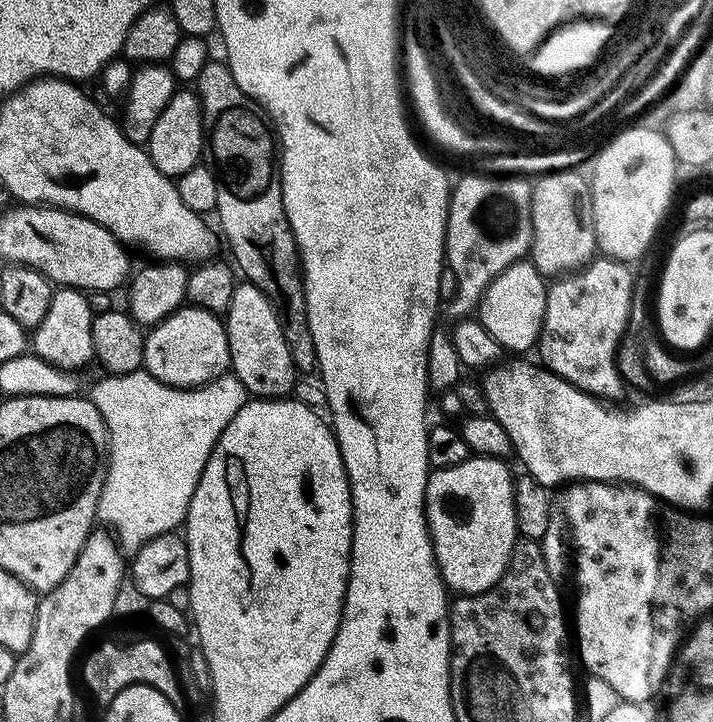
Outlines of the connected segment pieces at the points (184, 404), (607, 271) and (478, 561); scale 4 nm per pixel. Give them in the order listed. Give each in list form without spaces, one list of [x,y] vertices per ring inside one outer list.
[[[143,370],[127,372],[125,376],[108,374],[103,378],[90,393],[91,402],[98,406],[98,414],[102,414],[108,431],[108,473],[96,515],[99,523],[110,529],[121,549],[135,554],[150,538],[176,532],[183,525],[190,498],[222,430],[230,426],[230,418],[248,403],[250,394],[239,378],[231,374],[217,376],[199,388],[175,388],[158,382],[158,378]]]
[[[593,258],[579,270],[573,270],[547,285],[548,297],[544,311],[544,326],[538,341],[539,363],[555,376],[578,386],[592,397],[620,398],[626,383],[616,366],[616,349],[628,325],[628,312],[631,310],[634,289],[632,272],[623,260]]]
[[[472,454],[458,465],[432,468],[426,482],[424,513],[445,588],[469,596],[482,594],[498,583],[518,539],[514,473],[506,461]]]

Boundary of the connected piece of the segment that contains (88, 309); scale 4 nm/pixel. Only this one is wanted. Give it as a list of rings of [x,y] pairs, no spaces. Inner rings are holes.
[[[57,287],[50,298],[50,310],[46,318],[34,329],[30,336],[30,348],[46,362],[64,368],[67,372],[84,370],[94,360],[94,338],[92,337],[92,318],[94,307],[79,288]]]

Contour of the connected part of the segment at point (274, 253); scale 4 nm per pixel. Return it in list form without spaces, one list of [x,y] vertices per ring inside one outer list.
[[[280,184],[266,186],[260,194],[255,195],[255,199],[250,200],[239,199],[236,191],[220,188],[215,215],[220,216],[219,231],[222,236],[224,231],[224,236],[232,247],[231,259],[239,275],[245,281],[258,286],[279,309],[282,334],[290,346],[290,358],[297,373],[315,373],[318,368],[316,347],[314,334],[310,334],[300,250],[296,246],[296,235],[293,234],[290,222],[286,218]]]

